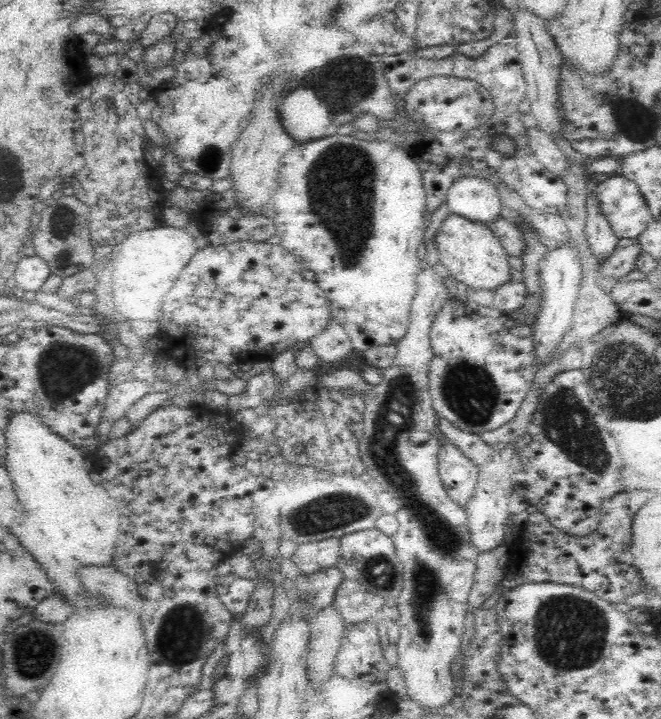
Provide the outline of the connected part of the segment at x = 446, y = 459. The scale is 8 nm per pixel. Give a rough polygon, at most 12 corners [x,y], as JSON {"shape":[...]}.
{"shape":[[441,439],[438,474],[465,508],[482,468]]}

